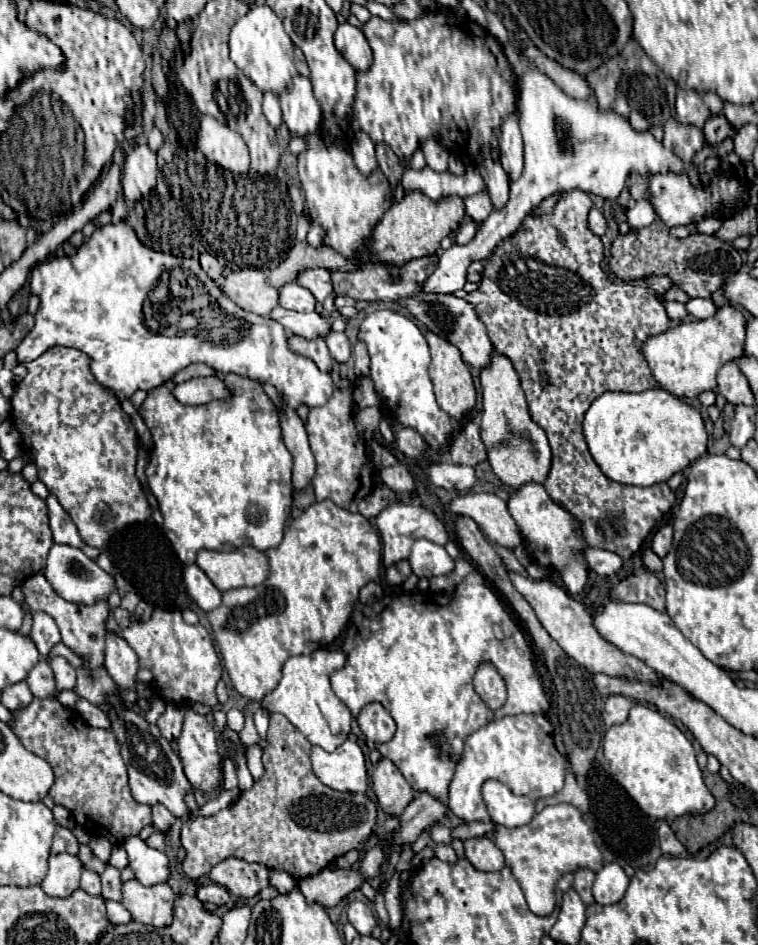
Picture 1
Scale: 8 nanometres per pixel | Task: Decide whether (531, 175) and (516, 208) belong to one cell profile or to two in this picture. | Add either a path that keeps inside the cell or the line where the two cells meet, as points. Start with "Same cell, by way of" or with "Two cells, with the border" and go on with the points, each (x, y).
Same cell, by way of (525, 193)

